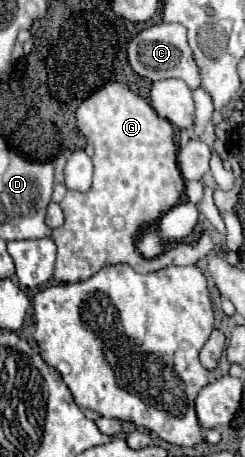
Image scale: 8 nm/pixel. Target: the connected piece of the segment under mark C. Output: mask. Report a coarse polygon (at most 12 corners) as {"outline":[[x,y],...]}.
{"outline":[[160,22],[128,44],[128,62],[150,82],[200,86],[182,24]]}

